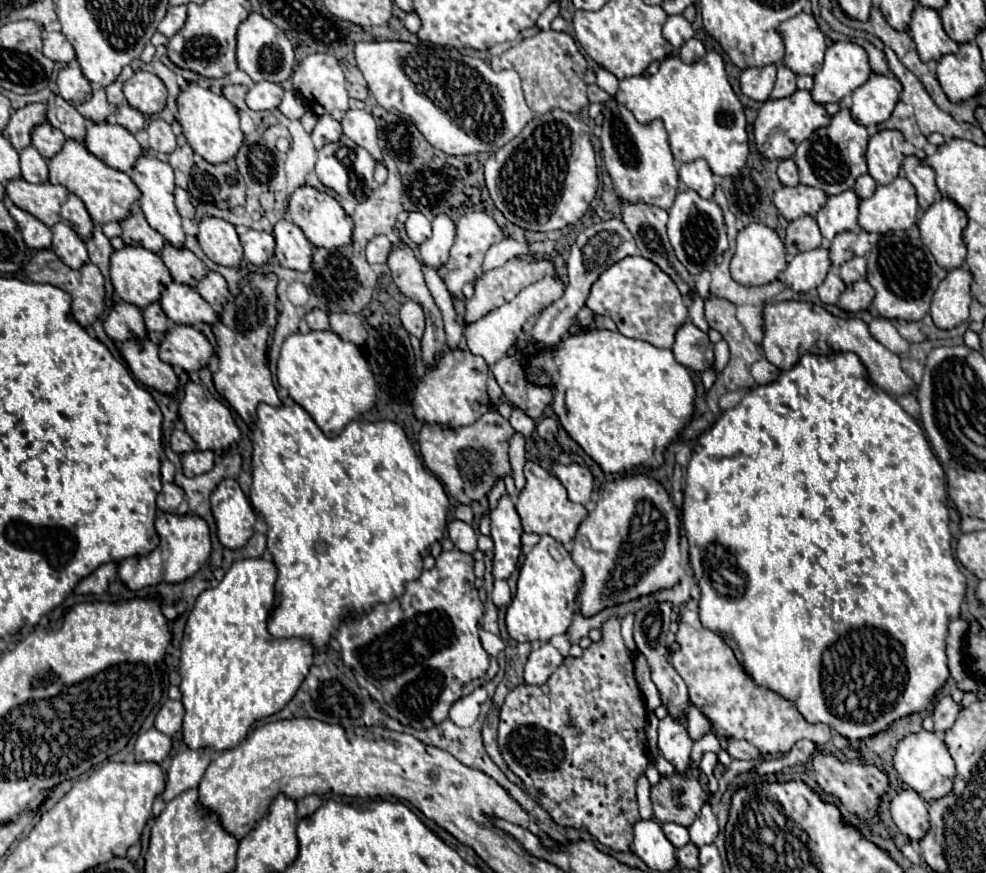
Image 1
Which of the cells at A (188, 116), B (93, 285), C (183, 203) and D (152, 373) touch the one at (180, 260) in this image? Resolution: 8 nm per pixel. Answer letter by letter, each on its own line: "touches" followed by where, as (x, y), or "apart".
A: apart
B: apart
C: apart
D: apart

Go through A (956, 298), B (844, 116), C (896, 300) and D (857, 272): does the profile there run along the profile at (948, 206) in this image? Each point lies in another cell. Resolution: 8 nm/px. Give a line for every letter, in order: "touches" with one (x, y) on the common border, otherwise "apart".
A: touches (956, 267)
B: apart
C: touches (932, 255)
D: apart

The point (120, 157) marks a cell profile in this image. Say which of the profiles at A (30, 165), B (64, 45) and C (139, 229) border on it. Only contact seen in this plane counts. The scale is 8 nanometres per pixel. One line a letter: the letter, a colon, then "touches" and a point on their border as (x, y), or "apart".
A: apart
B: apart
C: apart

